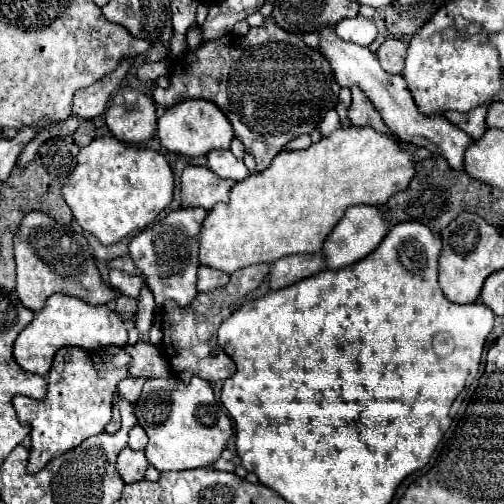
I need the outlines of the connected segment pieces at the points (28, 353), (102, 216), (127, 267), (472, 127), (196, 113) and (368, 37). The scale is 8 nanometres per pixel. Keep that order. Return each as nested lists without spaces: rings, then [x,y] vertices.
[[[53,294],[47,298],[45,306],[35,314],[33,322],[17,336],[13,346],[13,356],[17,364],[35,374],[47,374],[53,362],[53,356],[63,346],[77,346],[85,350],[99,350],[105,346],[125,346],[127,328],[121,316],[109,306],[89,306],[79,298]]]
[[[101,136],[79,150],[77,166],[63,186],[63,198],[71,208],[77,224],[83,230],[91,232],[103,246],[109,246],[133,232],[145,230],[157,218],[157,214],[173,200],[173,172],[161,152],[143,146],[123,144],[113,136]]]
[[[123,256],[123,258],[115,258],[109,262],[109,268],[117,268],[125,274],[135,274],[135,276],[141,276],[141,270],[135,266],[135,262],[131,260],[131,256]]]
[[[477,106],[471,112],[444,112],[443,116],[457,128],[461,128],[465,134],[469,134],[473,140],[479,140],[485,134],[485,114],[487,106]]]
[[[183,100],[165,110],[157,124],[157,136],[169,152],[185,156],[203,156],[215,148],[229,148],[233,138],[233,126],[225,114],[209,100]]]
[[[355,16],[355,18],[345,18],[343,22],[339,22],[335,26],[335,34],[345,42],[369,46],[377,36],[377,28],[375,28],[373,20],[363,18],[363,16]]]

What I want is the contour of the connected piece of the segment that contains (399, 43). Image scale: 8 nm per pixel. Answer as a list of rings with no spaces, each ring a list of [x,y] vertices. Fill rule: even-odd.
[[[387,38],[377,50],[381,68],[389,74],[401,74],[403,60],[405,60],[405,50],[407,50],[407,44],[403,40]]]

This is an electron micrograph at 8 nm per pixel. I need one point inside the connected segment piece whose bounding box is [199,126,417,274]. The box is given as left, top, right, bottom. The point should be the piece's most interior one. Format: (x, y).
(290, 208)

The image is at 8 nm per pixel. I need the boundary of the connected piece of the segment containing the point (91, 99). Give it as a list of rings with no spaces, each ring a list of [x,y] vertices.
[[[125,58],[121,60],[119,70],[113,70],[105,78],[97,80],[93,86],[77,90],[77,94],[73,96],[73,110],[71,110],[73,116],[81,116],[81,118],[101,116],[105,112],[107,100],[125,78],[129,68],[131,68],[131,58]]]

